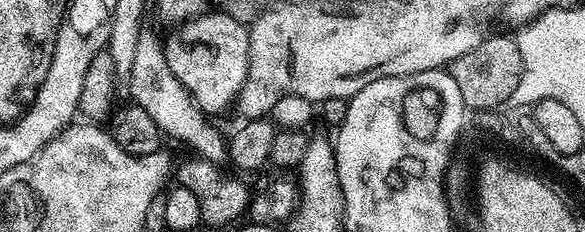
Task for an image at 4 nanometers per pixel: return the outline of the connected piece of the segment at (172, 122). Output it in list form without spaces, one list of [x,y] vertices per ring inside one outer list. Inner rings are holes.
[[[149,28],[142,29],[135,44],[135,56],[131,60],[127,81],[129,81],[129,94],[133,97],[130,99],[136,106],[143,108],[143,112],[150,114],[151,120],[159,124],[161,133],[166,139],[178,138],[179,141],[186,142],[199,157],[205,158],[201,160],[206,163],[221,164],[221,161],[223,163],[226,161],[226,135],[221,135],[211,123],[205,122],[209,121],[205,111],[199,108],[191,92],[187,92],[183,84],[179,84],[175,72],[171,72],[170,66],[167,65],[162,39],[160,37],[157,39]]]

